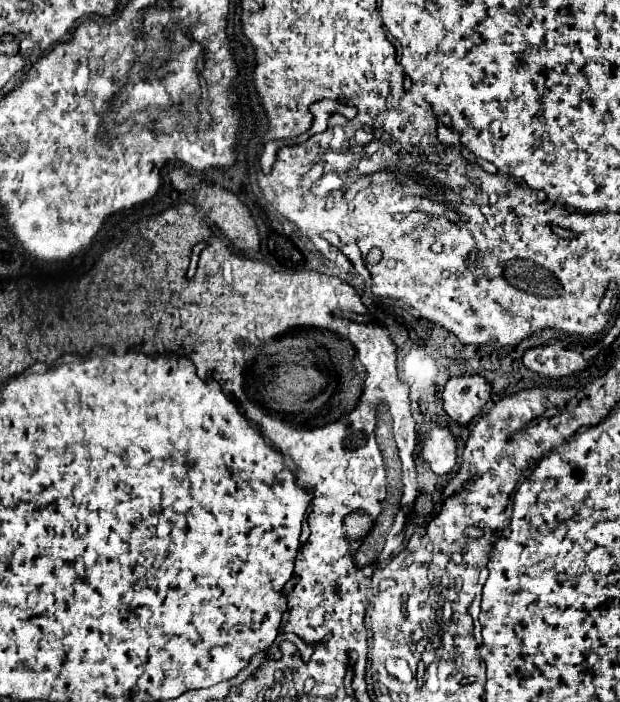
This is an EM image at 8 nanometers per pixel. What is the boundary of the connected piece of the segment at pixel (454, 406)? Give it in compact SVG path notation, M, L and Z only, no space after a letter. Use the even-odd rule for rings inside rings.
M481 376L451 378L443 390L443 406L451 420L465 426L481 414L491 396L491 386Z

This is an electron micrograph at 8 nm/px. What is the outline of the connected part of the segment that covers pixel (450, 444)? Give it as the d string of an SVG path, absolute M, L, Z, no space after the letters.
M445 428L431 430L423 440L421 456L429 462L431 470L437 476L443 476L443 474L451 472L451 468L455 466L455 458L457 458L455 440L453 440L451 432L445 430Z

